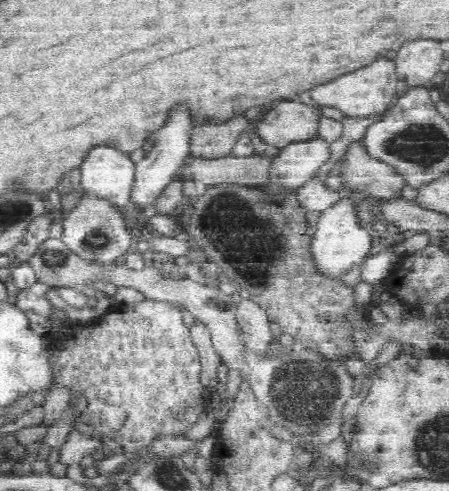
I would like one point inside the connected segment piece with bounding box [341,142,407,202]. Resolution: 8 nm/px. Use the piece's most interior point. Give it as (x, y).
(360, 173)

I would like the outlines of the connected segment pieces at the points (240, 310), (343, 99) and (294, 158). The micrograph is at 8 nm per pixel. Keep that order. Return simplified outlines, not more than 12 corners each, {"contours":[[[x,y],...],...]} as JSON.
{"contours":[[[243,298],[237,324],[248,349],[265,354],[273,340],[262,305]],[[370,64],[316,84],[317,103],[367,117],[395,102],[397,64]],[[323,137],[280,149],[271,183],[299,187],[326,164]]]}

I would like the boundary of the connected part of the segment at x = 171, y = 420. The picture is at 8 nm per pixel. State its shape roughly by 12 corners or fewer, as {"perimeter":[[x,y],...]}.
{"perimeter":[[116,302],[50,351],[130,454],[212,407],[181,307]]}

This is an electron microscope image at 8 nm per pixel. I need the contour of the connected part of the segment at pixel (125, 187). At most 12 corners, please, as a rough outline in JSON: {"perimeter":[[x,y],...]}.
{"perimeter":[[108,144],[82,162],[81,187],[119,206],[131,200],[136,163]]}

